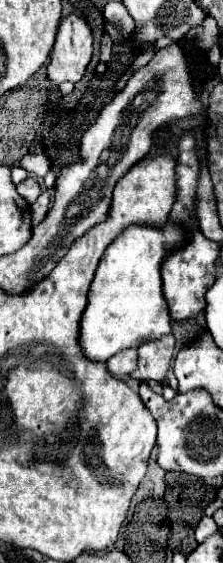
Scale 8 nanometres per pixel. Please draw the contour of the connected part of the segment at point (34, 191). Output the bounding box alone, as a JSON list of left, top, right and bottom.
[17,177,41,203]

